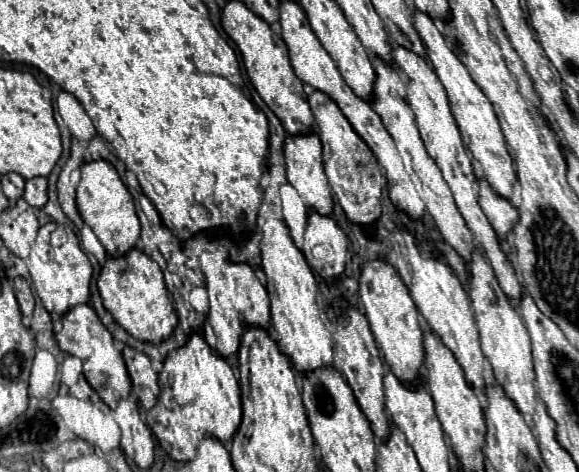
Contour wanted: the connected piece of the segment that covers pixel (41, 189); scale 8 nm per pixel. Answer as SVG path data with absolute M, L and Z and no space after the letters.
M31 178L25 186L25 202L33 208L43 208L47 202L47 178Z

